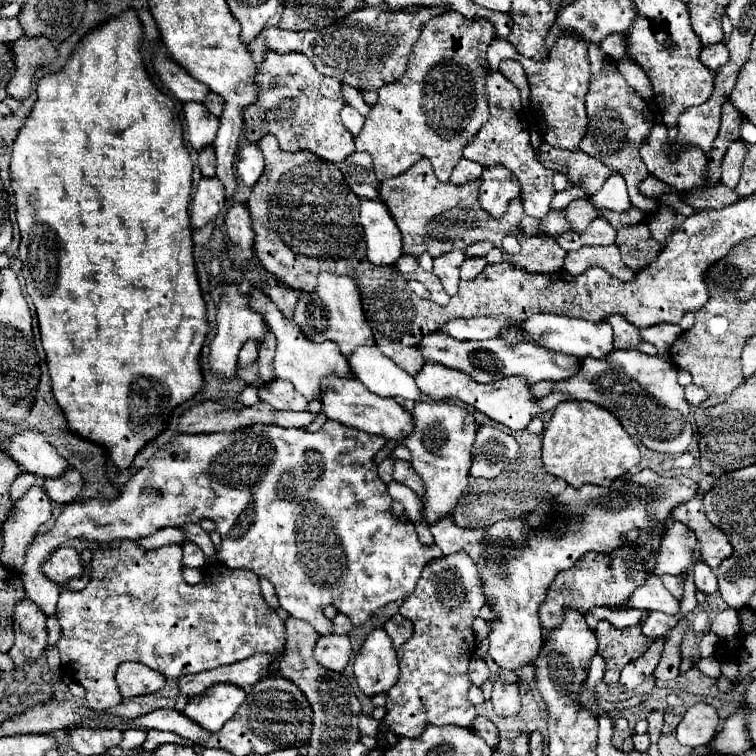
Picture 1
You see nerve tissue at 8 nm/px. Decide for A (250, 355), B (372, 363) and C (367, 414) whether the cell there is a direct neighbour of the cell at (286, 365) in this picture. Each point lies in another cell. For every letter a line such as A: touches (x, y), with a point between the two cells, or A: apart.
A: apart
B: touches (349, 367)
C: touches (330, 376)

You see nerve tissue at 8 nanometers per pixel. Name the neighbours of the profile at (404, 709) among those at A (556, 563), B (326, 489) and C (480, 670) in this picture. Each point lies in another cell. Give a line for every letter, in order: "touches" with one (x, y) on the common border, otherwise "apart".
A: touches (477, 569)
B: touches (420, 575)
C: touches (468, 670)

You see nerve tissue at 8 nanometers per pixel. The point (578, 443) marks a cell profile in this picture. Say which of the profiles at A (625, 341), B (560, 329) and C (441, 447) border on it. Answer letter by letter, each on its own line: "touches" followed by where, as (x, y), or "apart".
A: apart
B: apart
C: apart

